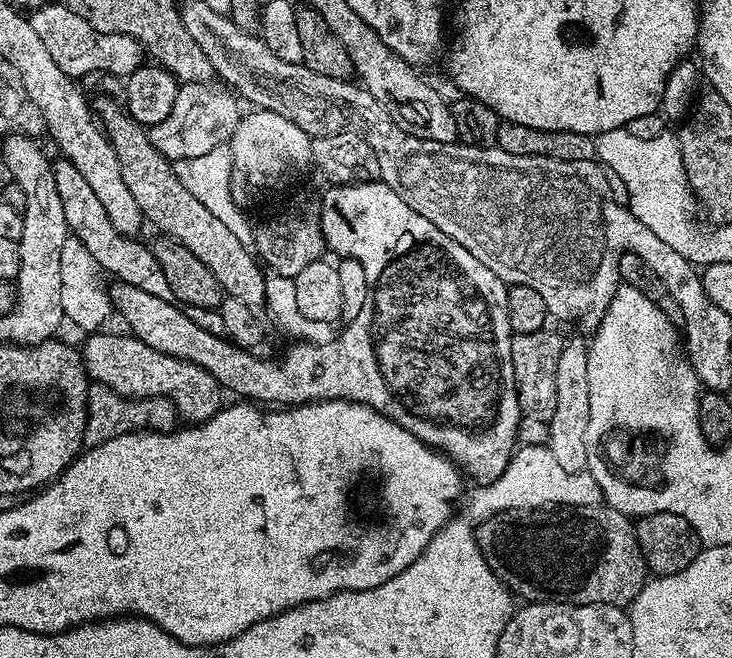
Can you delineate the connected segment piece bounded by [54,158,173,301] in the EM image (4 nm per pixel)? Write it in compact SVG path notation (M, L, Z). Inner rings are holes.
M60 158L55 161L54 171L69 233L82 242L97 269L101 273L109 272L113 276L111 278L113 281L136 286L139 290L146 290L157 298L171 301L173 294L166 282L166 274L162 274L162 266L158 266L158 258L154 258L151 247L147 243L139 244L139 239L122 236L118 230L114 230L114 222L106 218L106 209L103 208L102 202L98 202L94 190L90 190L86 178L82 178L78 166Z

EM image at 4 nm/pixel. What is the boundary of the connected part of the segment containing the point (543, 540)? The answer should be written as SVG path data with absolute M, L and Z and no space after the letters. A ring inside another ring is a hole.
M586 505L584 507L559 507L552 506L547 510L533 511L530 518L520 514L496 515L491 520L485 521L478 528L478 543L480 552L486 558L490 570L503 582L505 588L517 597L525 596L528 602L555 602L558 604L615 604L617 606L631 605L635 596L644 589L644 585L650 579L650 569L640 549L640 543L636 537L635 523L629 517L624 516L618 510L607 506Z

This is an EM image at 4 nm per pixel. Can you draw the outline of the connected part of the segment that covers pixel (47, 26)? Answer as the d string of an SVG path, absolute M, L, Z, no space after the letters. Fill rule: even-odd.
M62 2L46 5L44 16L48 20L36 24L38 38L42 38L42 42L50 50L50 58L54 58L54 62L58 62L58 67L68 76L83 78L91 72L109 72L127 78L145 63L145 49L134 38L126 34L94 30L94 26L86 22L86 18L74 14L74 10L70 10Z

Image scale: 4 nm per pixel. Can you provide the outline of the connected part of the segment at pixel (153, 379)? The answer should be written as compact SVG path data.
M97 330L82 344L84 368L89 381L110 386L119 396L167 396L176 404L177 417L189 425L201 424L215 412L221 411L222 389L208 370L194 366L194 362L180 361L159 353L131 334L115 336L108 331Z

